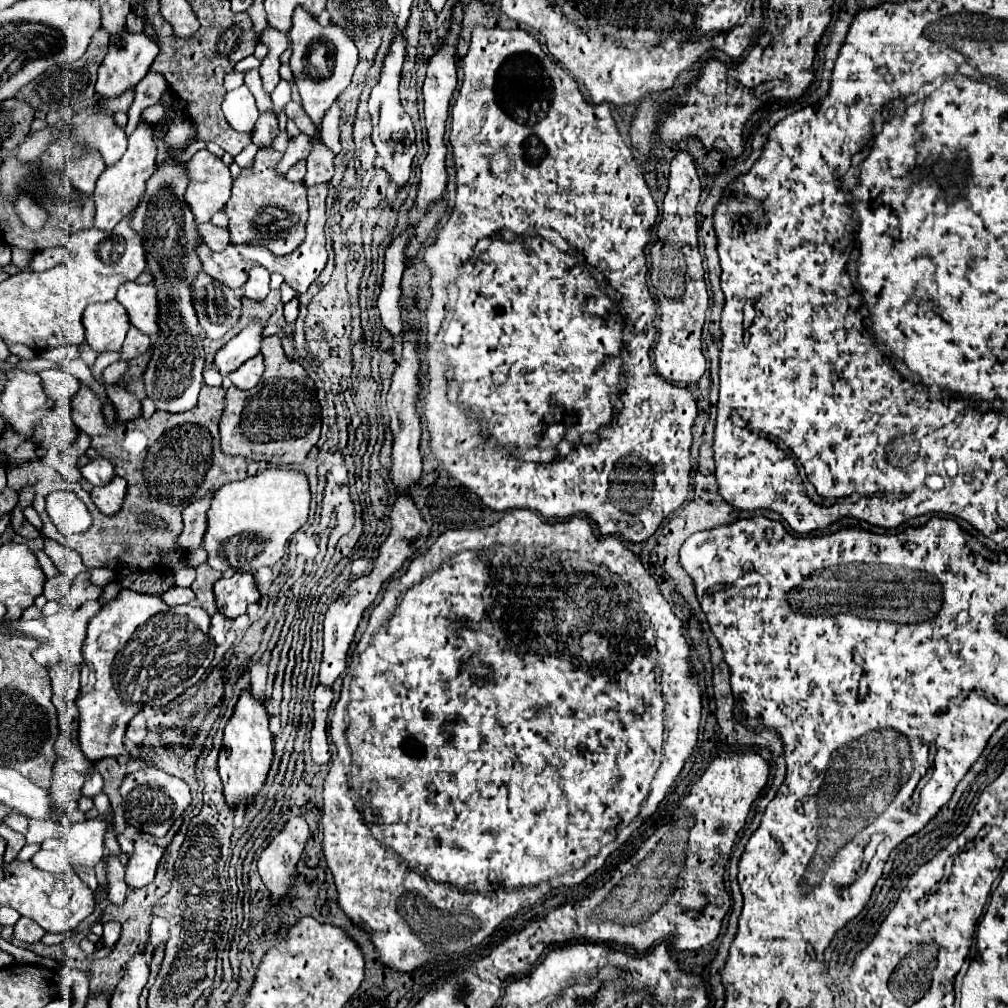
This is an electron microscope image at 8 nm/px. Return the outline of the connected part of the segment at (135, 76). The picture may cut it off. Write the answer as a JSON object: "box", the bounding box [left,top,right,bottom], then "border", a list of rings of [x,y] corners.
{"box":[95,32,159,98],"border":[[[121,32],[117,36],[111,36],[111,46],[107,50],[107,56],[105,56],[103,64],[99,66],[99,80],[95,86],[97,94],[103,98],[119,98],[127,90],[135,88],[149,72],[157,54],[159,54],[157,44],[153,40],[149,40],[145,34]]]}

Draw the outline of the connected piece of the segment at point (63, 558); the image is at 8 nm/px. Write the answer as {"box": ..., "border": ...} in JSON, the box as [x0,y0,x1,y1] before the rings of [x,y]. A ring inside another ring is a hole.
{"box":[45,540,87,578],"border":[[[45,540],[45,548],[47,556],[53,560],[53,564],[57,566],[57,570],[69,578],[75,578],[79,572],[87,572],[87,568],[81,562],[81,556],[77,552],[73,552],[71,548],[55,542],[55,540]],[[81,568],[81,570],[79,570]]]}

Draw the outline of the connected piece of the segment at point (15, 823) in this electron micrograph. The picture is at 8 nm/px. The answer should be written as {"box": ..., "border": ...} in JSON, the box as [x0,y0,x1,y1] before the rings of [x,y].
{"box":[5,812,29,834],"border":[[[13,812],[13,816],[9,816],[9,818],[5,820],[5,824],[7,824],[9,828],[13,828],[15,832],[25,834],[25,830],[27,830],[27,826],[29,826],[29,820],[27,820],[27,816],[23,816],[23,814],[19,814],[19,812]]]}

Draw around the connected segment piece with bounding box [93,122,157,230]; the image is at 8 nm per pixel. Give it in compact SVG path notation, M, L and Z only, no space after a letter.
M139 122L133 134L129 136L129 148L123 154L123 158L117 164L107 166L97 178L97 186L93 192L93 200L97 206L97 214L95 214L97 228L113 230L115 224L119 224L139 204L145 192L145 178L149 178L155 172L155 154L157 154L157 146L153 142L153 124Z

